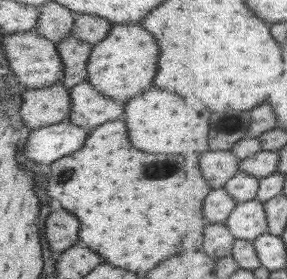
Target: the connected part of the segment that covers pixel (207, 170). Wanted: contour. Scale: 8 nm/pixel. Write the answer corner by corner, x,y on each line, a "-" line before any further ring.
217,150
201,153
203,176
216,188
222,188
236,174
241,171
241,160
231,150

